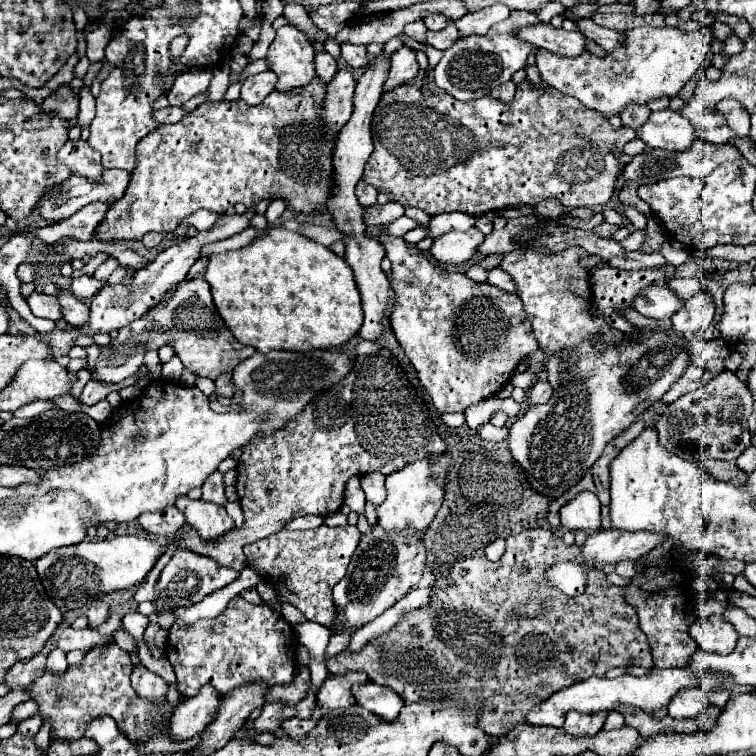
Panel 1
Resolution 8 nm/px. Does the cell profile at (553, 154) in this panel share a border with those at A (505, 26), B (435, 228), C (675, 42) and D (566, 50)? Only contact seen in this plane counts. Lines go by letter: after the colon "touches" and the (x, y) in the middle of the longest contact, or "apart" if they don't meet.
A: touches (462, 100)
B: touches (456, 211)
C: touches (578, 100)
D: apart

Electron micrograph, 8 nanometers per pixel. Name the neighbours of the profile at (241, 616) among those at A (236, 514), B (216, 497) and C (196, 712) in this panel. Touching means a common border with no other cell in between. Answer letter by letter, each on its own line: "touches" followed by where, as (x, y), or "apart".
A: apart
B: apart
C: touches (203, 686)

